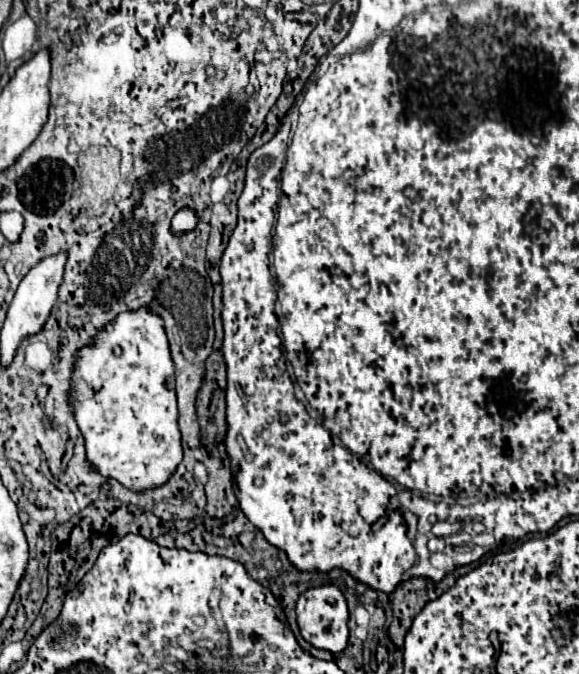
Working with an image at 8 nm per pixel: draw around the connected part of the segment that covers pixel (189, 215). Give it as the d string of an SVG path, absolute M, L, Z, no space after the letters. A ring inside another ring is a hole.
M181 208L181 212L175 212L175 216L171 220L171 232L173 234L193 232L193 228L197 228L197 222L199 222L197 210L193 210L193 208Z

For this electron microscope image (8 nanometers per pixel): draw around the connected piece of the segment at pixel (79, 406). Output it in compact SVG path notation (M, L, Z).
M147 308L137 312L123 312L113 322L113 332L105 330L95 338L95 344L79 350L75 372L71 378L71 402L75 406L75 420L85 436L87 460L109 478L119 480L125 488L141 492L161 486L179 466L181 434L177 426L177 400L175 400L175 372L169 354L163 320Z

